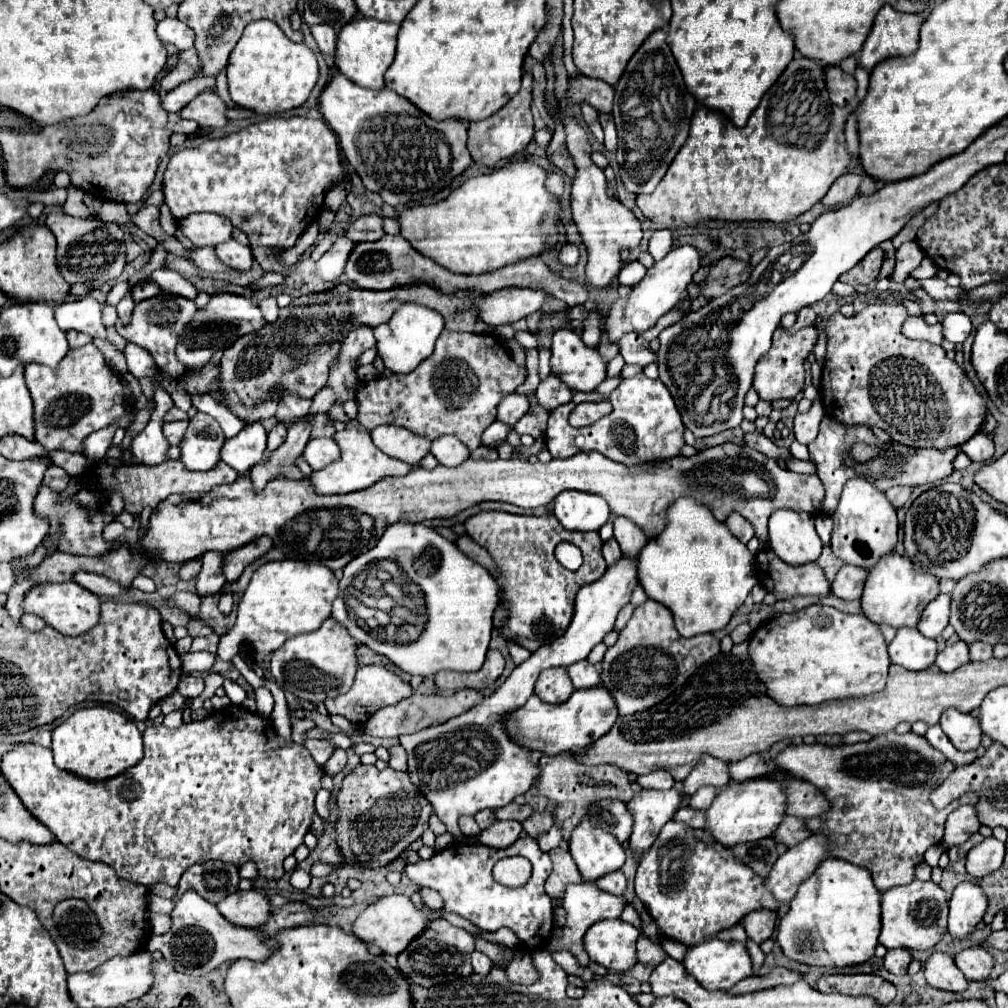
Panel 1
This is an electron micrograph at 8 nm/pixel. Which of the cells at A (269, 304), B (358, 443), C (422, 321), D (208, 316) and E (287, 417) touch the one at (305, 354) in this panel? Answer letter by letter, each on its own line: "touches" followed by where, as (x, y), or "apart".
A: touches (276, 319)
B: apart
C: touches (417, 304)
D: touches (244, 335)
E: touches (290, 394)

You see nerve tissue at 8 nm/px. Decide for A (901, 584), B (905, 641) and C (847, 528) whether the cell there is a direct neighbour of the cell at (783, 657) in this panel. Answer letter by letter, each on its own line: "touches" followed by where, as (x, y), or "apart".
A: touches (868, 619)
B: touches (888, 654)
C: apart

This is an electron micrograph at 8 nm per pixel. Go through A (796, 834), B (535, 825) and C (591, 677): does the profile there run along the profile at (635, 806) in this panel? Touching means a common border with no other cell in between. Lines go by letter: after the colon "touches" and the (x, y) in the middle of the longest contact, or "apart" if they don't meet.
A: apart
B: apart
C: apart

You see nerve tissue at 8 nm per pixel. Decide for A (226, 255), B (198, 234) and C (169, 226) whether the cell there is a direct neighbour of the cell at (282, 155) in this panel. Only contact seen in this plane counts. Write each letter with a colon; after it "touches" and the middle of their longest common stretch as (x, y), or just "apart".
A: touches (251, 250)
B: touches (211, 212)
C: touches (170, 212)

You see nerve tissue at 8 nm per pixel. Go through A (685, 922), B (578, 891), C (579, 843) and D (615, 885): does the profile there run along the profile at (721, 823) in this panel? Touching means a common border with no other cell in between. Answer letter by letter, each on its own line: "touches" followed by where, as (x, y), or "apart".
A: touches (715, 840)
B: apart
C: apart
D: apart

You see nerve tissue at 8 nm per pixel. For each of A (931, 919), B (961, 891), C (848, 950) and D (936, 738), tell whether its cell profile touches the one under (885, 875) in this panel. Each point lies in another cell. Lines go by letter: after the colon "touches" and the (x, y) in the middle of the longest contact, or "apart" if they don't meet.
A: touches (897, 885)
B: apart
C: touches (860, 866)
D: touches (938, 750)

